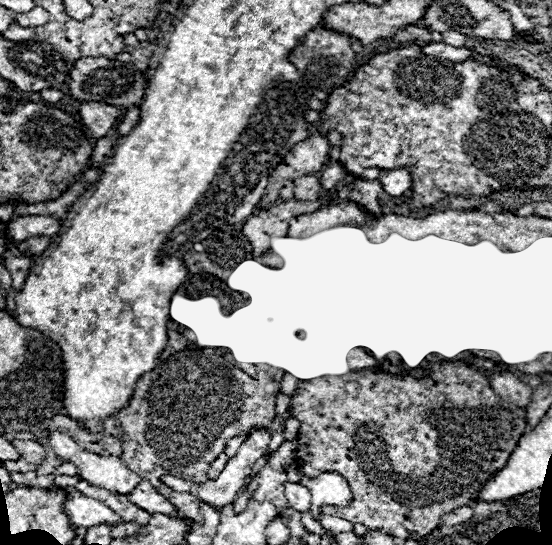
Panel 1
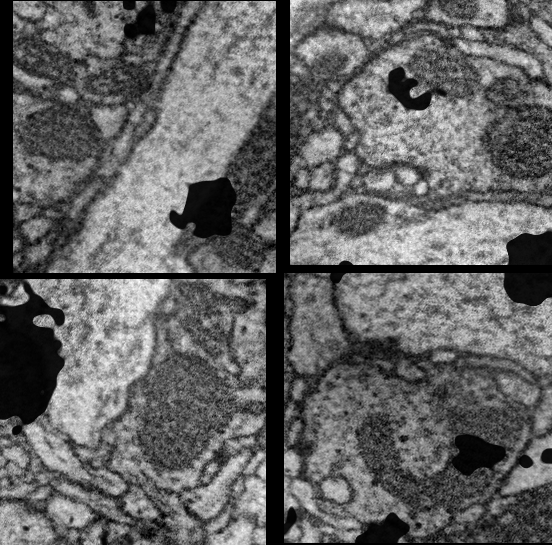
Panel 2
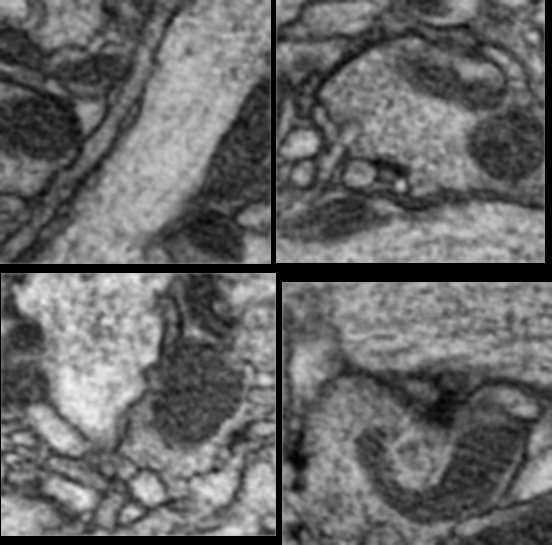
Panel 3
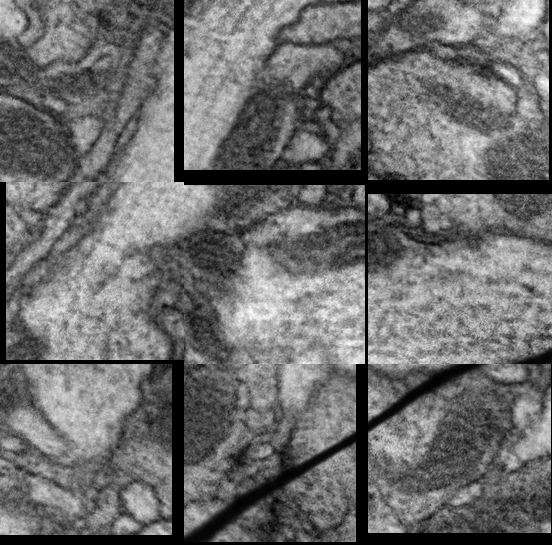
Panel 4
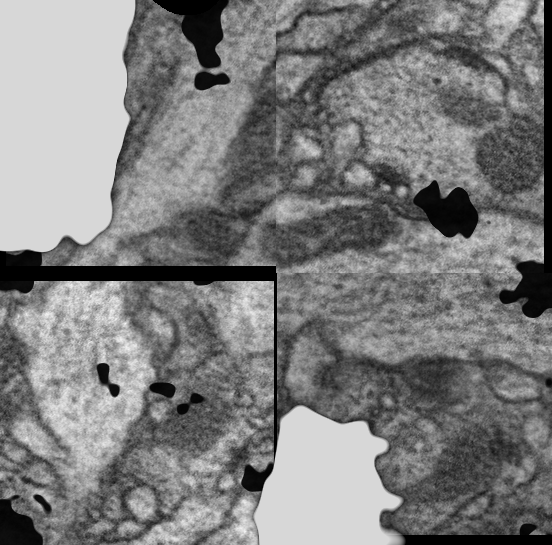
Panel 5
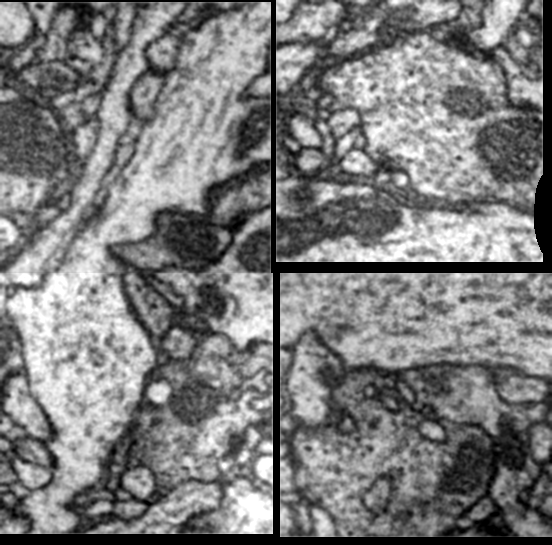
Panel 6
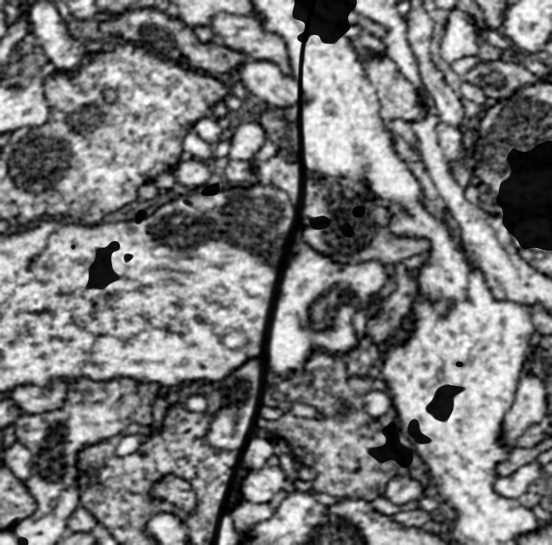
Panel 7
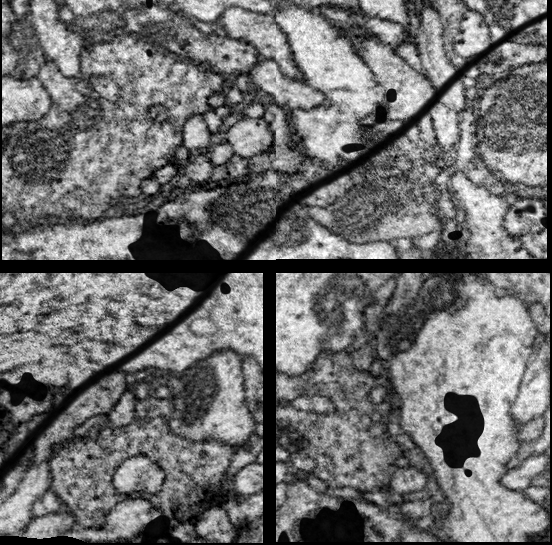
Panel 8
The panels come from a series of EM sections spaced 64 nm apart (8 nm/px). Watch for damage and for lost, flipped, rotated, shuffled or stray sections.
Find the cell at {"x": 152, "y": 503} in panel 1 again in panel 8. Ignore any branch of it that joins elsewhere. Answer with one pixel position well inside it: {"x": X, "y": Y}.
{"x": 404, "y": 481}

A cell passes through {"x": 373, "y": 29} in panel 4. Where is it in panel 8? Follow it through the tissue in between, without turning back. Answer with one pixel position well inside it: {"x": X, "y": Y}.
{"x": 268, "y": 38}

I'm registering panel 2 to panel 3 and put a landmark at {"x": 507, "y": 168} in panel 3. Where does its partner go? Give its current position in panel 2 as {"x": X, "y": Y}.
{"x": 528, "y": 170}

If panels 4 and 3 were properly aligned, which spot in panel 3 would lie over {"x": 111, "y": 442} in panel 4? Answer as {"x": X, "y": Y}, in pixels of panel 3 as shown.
{"x": 119, "y": 432}

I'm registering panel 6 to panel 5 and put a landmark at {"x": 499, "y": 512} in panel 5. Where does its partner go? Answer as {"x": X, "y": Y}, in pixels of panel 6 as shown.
{"x": 503, "y": 514}

